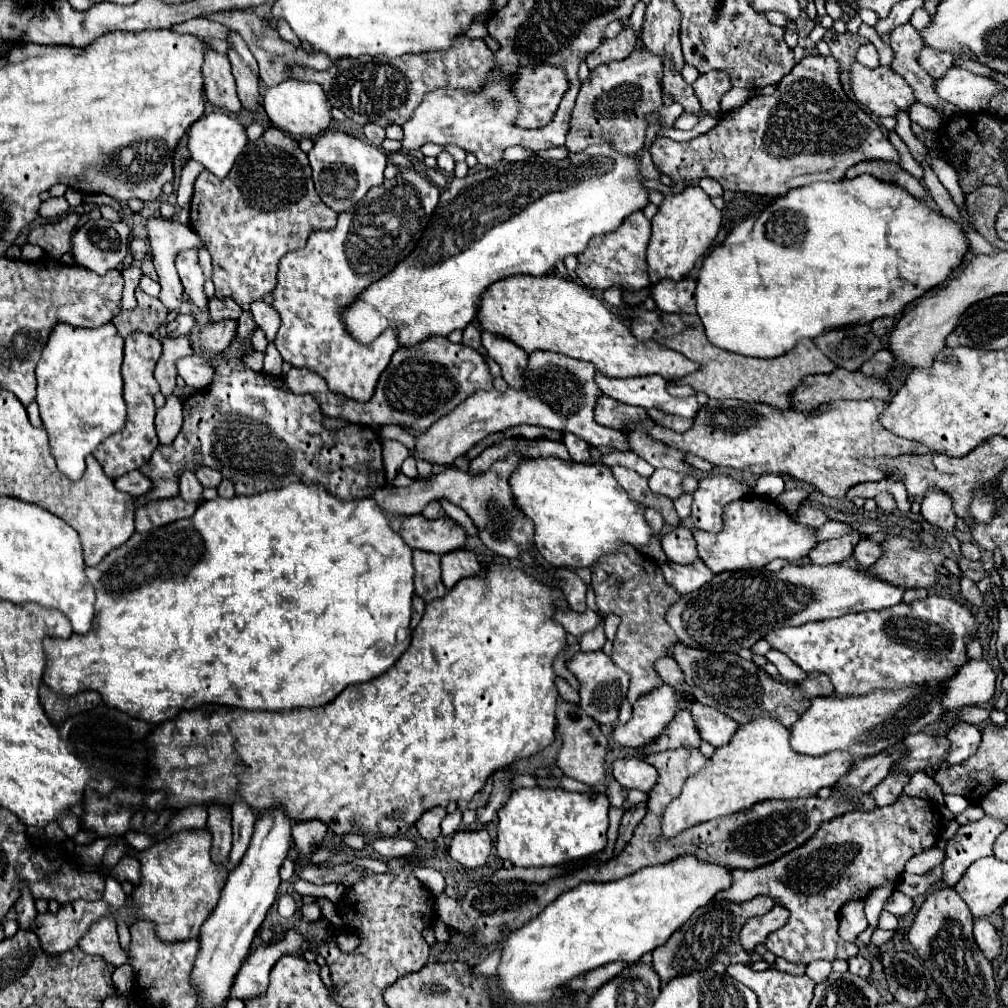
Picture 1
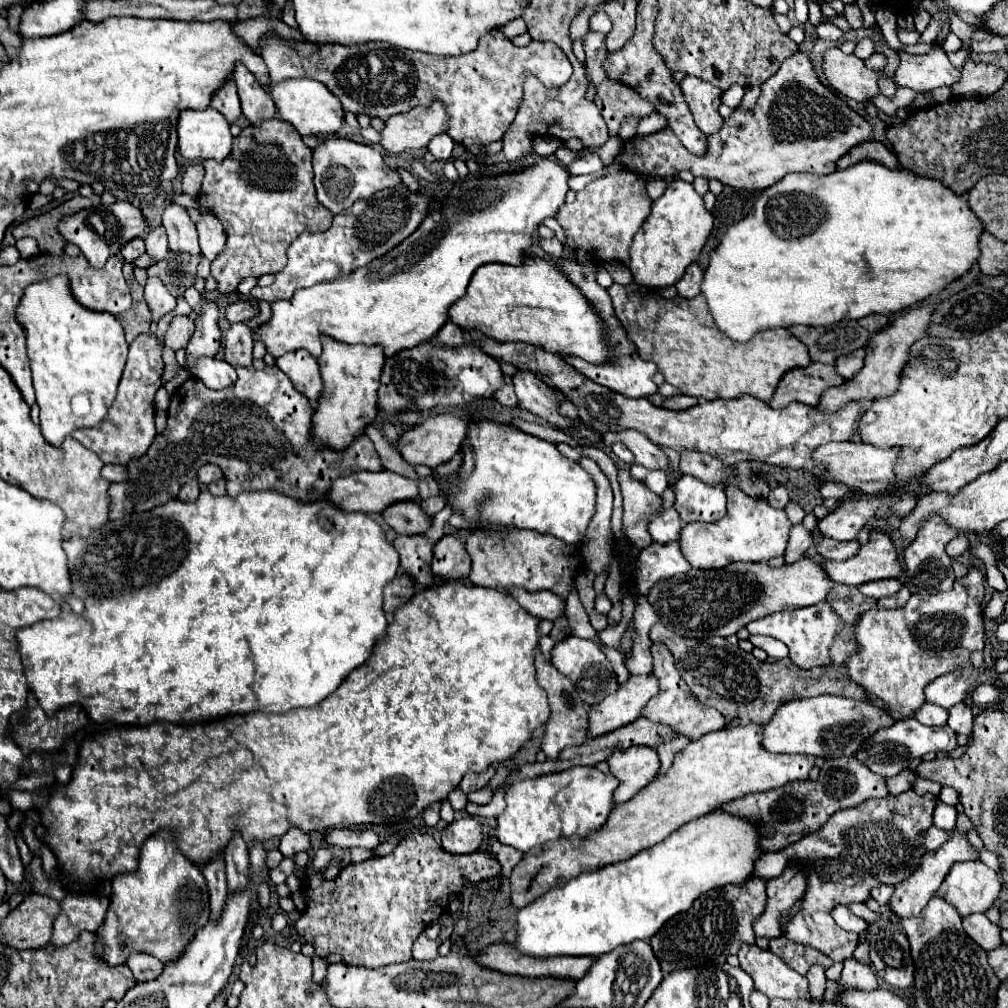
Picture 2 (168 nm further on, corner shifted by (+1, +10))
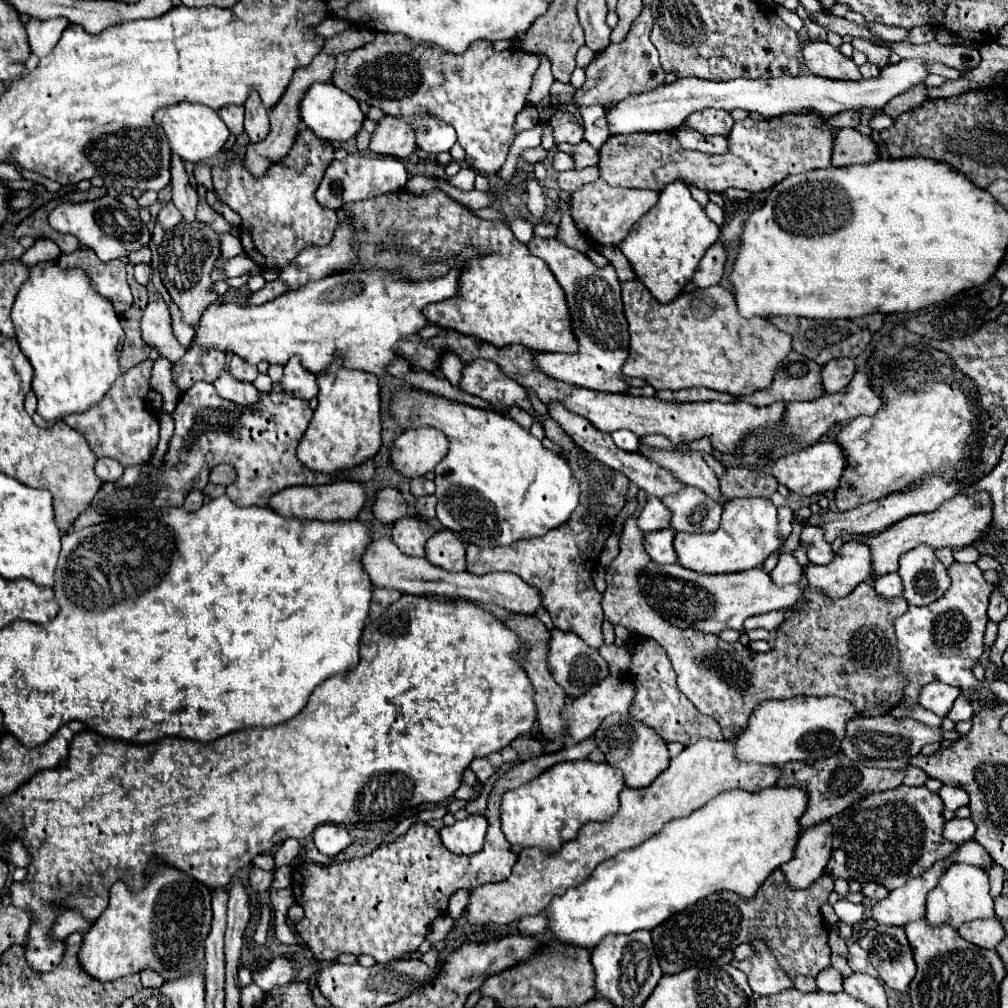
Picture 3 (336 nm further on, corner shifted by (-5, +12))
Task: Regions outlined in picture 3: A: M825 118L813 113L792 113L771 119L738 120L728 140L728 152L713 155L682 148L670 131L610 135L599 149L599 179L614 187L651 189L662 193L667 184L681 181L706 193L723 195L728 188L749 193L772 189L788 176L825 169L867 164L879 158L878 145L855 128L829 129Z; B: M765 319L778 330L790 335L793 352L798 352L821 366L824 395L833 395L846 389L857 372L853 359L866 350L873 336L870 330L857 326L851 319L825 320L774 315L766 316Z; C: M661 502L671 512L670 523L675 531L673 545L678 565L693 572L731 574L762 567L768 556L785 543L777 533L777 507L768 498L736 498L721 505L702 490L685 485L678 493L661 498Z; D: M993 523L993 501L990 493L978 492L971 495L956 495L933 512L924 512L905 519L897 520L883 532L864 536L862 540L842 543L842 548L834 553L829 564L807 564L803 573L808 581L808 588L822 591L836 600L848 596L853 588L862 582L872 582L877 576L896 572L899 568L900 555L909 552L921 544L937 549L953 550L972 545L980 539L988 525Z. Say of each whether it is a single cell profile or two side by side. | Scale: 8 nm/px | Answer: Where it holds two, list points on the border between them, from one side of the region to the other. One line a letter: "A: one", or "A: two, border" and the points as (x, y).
A: two, border (834, 130), (830, 153), (831, 165)
B: two, border (852, 359), (850, 357), (837, 357), (826, 362), (821, 367)
C: two, border (723, 505), (720, 523), (714, 531), (692, 533), (677, 531), (675, 533)
D: two, border (862, 540), (869, 549), (872, 570), (871, 581)

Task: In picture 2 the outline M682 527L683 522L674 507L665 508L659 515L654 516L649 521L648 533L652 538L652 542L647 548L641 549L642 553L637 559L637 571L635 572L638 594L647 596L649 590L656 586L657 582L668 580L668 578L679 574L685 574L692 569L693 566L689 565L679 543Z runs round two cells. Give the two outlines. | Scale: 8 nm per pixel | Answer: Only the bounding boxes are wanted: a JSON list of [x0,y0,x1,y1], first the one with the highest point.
[[648,508,683,544],[635,541,693,596]]

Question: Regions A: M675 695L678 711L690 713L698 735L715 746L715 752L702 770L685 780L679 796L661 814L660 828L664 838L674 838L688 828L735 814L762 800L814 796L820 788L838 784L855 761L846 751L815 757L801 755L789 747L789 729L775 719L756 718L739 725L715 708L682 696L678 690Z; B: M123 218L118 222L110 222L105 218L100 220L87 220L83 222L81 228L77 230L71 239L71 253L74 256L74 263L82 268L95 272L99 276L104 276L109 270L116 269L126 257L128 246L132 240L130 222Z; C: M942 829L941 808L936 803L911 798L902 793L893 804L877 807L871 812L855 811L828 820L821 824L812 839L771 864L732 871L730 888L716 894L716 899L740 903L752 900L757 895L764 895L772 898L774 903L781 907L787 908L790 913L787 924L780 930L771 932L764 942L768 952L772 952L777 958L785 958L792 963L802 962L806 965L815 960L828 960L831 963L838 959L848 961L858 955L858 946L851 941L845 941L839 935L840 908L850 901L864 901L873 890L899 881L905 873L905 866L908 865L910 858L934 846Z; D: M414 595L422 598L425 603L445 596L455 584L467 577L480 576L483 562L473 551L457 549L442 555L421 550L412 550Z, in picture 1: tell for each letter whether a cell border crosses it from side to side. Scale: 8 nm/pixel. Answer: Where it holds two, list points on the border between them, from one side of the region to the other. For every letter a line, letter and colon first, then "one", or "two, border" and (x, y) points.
A: two, border (739, 725), (724, 744), (715, 747)
B: one
C: one
D: two, border (441, 555), (439, 559), (440, 580), (447, 590)

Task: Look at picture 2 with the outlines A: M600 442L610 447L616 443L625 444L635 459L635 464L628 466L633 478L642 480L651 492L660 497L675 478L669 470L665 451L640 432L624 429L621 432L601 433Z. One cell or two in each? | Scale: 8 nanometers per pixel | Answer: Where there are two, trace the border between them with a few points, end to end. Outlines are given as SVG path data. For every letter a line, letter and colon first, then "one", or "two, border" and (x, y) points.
A: two, border (635, 463), (650, 469), (662, 468), (671, 480)

